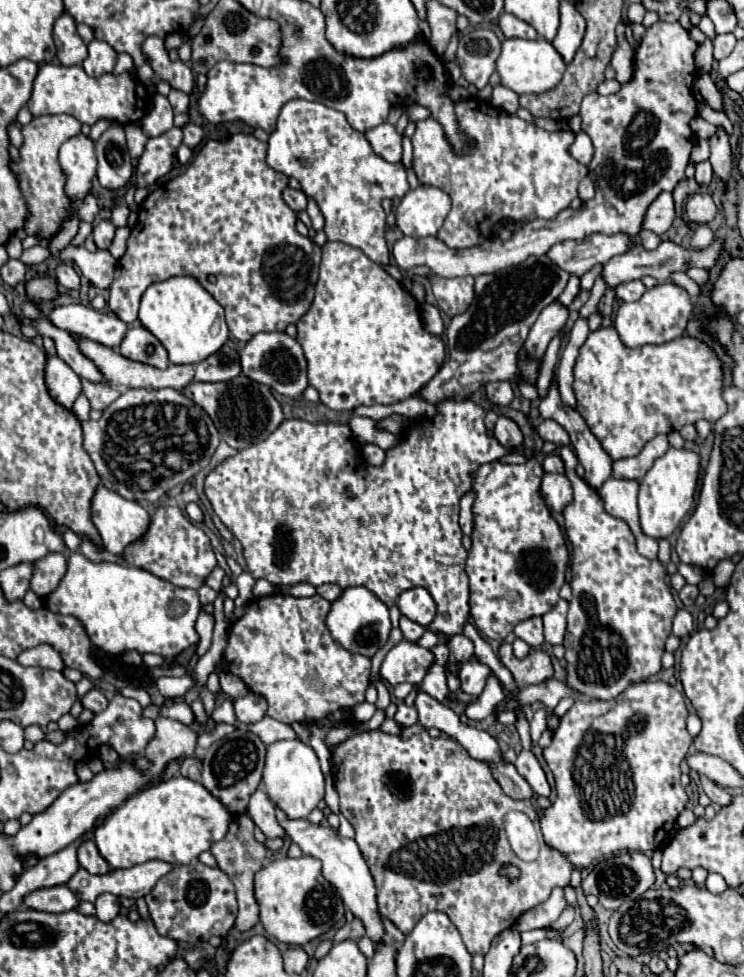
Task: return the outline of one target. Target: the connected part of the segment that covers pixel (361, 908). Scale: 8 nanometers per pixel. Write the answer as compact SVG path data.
M275 805L275 811L277 811L277 821L285 829L285 833L291 837L291 841L301 847L303 855L315 857L323 863L323 877L339 891L345 907L365 923L367 937L371 937L373 943L379 943L383 939L383 923L381 923L377 901L375 901L375 885L357 843L353 839L341 837L331 827L313 825L307 819L289 819L277 805Z

